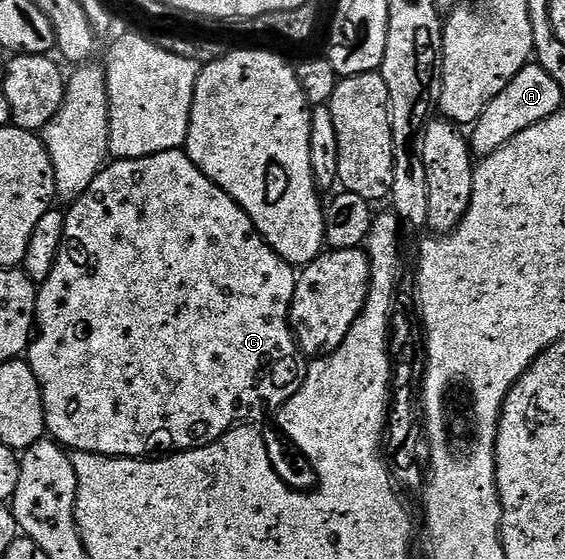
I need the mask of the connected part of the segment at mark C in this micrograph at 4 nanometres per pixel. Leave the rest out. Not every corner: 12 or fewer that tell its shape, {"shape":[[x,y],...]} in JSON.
{"shape":[[185,151],[66,212],[28,363],[74,452],[273,417],[296,272]]}

